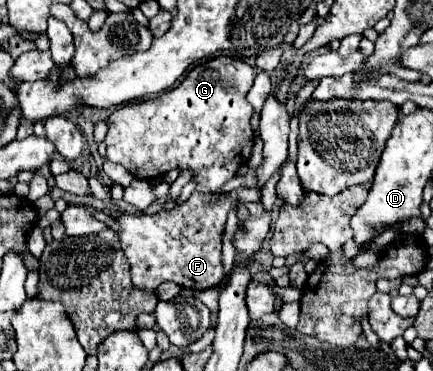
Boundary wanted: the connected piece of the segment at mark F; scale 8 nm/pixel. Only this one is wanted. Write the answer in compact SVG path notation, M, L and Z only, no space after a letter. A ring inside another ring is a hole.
M242 187L228 195L194 191L184 203L170 211L160 211L156 215L120 215L116 219L122 227L120 247L130 261L132 283L144 291L154 291L164 281L172 281L186 289L216 287L224 277L220 261L220 237L226 227L226 215L236 199L242 199L244 203L256 203L260 193L256 189Z

